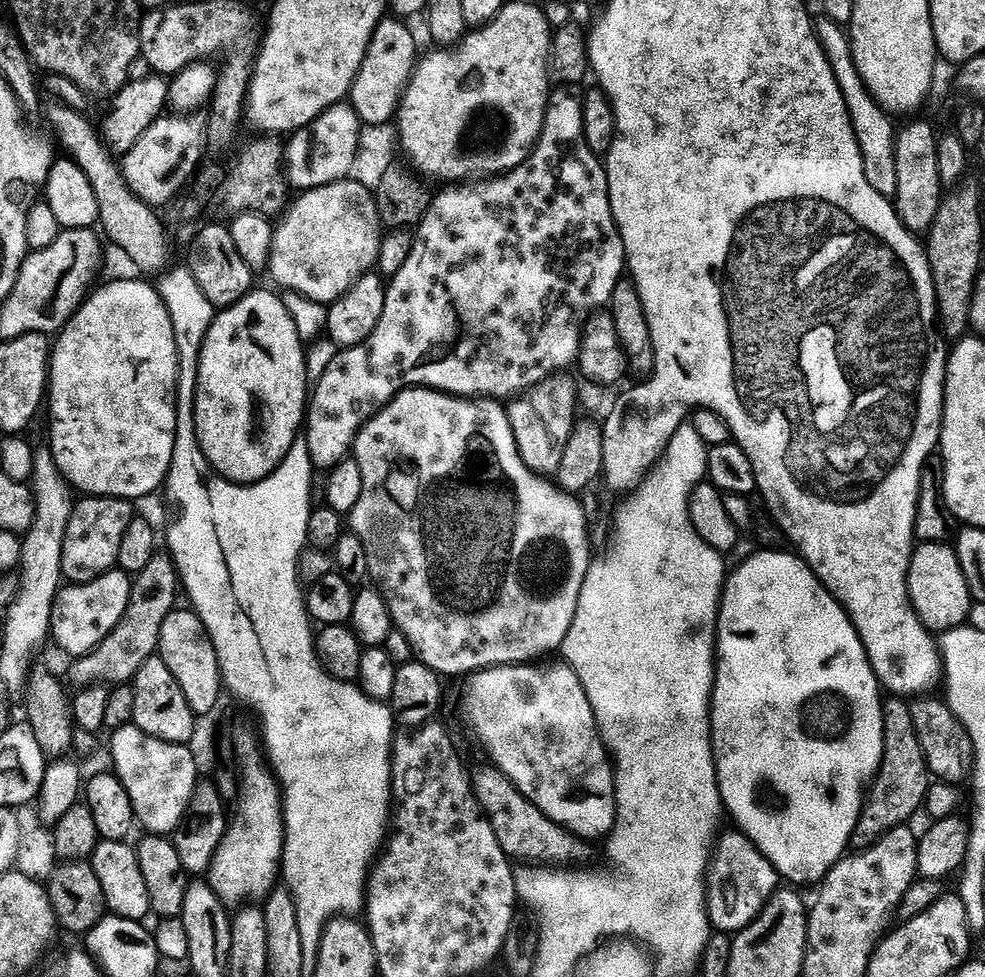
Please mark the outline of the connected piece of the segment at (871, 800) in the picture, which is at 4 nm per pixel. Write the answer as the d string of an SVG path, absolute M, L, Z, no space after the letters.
M892 694L883 701L883 706L884 753L882 762L867 789L864 806L860 809L856 828L852 831L852 844L860 850L875 844L890 830L907 825L908 819L919 808L921 811L925 807L930 787L928 763L924 757L922 742L914 730L911 703L903 695Z

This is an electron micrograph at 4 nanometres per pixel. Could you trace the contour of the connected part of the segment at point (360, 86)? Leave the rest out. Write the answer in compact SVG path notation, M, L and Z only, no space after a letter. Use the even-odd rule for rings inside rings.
M385 18L380 21L368 43L368 50L350 93L350 103L364 124L389 123L398 111L400 98L418 58L416 40L407 26L399 19Z

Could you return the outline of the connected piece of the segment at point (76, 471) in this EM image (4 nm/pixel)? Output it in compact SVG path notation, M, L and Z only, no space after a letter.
M116 280L96 293L89 295L71 319L64 324L54 349L50 354L50 404L52 400L52 440L50 447L54 453L60 475L77 493L88 496L113 496L119 500L139 502L151 492L161 491L168 479L170 462L174 458L174 438L176 437L176 379L178 378L178 354L174 342L174 326L170 314L162 302L159 291L140 280Z

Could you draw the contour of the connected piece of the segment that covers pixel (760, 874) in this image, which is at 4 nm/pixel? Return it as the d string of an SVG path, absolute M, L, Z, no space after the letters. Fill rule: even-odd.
M739 830L719 833L710 853L706 877L706 911L708 923L715 931L741 932L776 893L778 873L750 837Z

